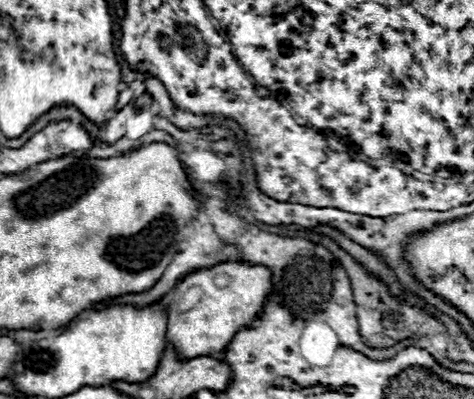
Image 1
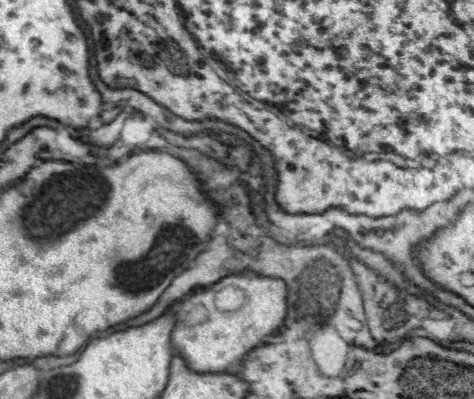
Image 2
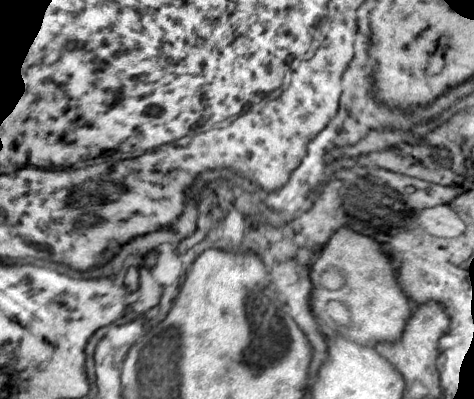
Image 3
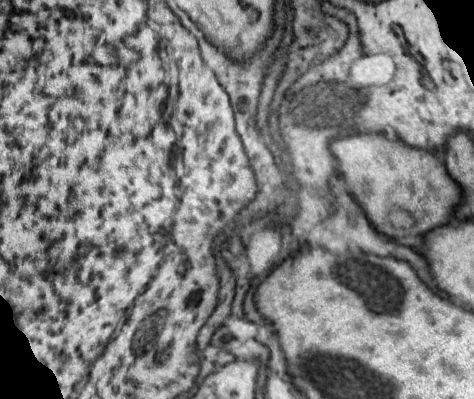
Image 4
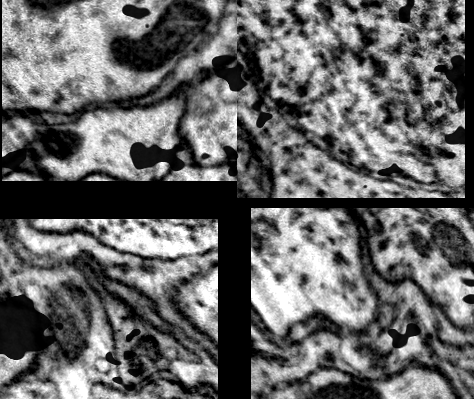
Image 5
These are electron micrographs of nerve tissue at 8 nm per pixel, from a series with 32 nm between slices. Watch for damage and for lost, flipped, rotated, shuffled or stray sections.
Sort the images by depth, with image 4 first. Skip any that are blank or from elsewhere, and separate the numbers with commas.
4, 1, 3, 2, 5

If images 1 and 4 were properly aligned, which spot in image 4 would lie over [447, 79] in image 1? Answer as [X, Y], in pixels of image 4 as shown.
[88, 89]

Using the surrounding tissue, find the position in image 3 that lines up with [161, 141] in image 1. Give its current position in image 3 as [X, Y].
[197, 257]

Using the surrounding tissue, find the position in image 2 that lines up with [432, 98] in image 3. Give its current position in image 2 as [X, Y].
[439, 290]

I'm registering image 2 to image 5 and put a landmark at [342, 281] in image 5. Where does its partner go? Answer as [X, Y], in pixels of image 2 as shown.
[64, 87]

